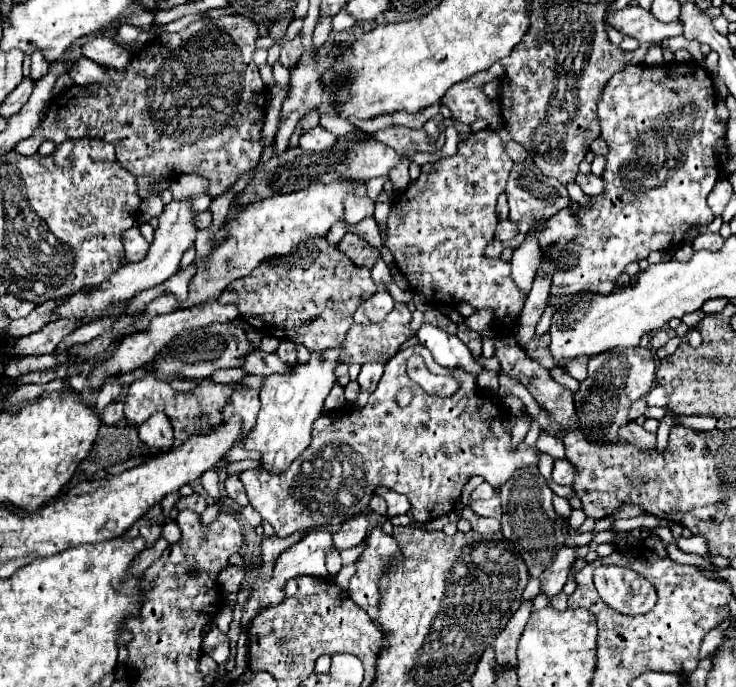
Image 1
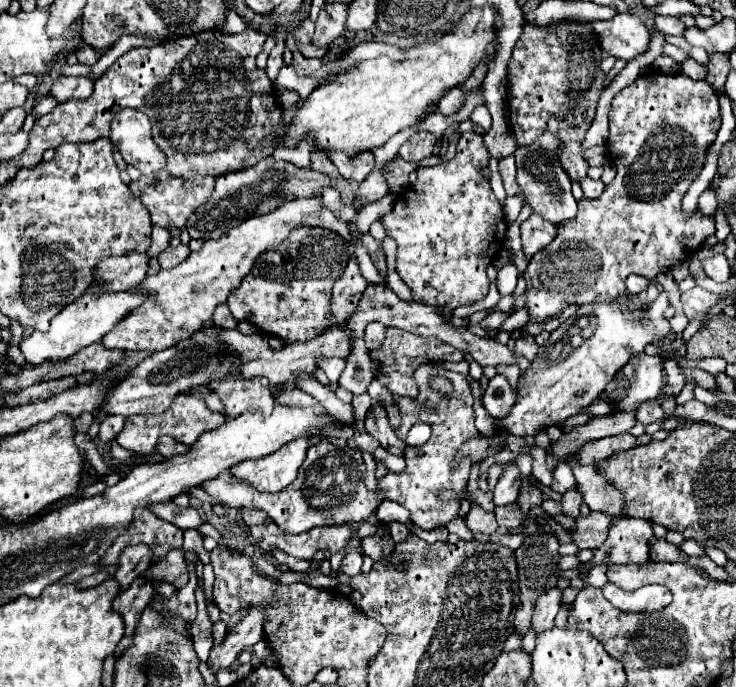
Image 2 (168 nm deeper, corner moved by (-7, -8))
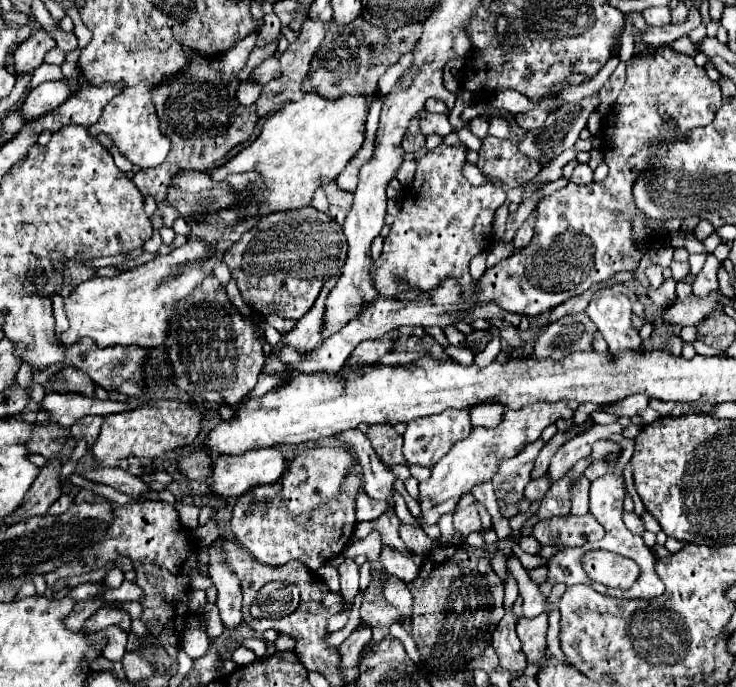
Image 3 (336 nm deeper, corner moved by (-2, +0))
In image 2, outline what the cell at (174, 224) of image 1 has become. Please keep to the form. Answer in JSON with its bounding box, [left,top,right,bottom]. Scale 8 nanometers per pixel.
[19,284,145,366]

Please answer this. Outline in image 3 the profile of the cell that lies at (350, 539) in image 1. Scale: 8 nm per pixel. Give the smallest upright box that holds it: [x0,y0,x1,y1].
[340,558,358,600]

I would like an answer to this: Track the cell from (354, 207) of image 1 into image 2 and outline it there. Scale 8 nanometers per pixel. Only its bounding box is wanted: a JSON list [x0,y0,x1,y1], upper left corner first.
[381,132,505,308]

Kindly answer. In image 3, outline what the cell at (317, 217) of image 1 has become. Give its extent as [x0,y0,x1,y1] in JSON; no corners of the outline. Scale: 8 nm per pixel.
[62,240,226,348]

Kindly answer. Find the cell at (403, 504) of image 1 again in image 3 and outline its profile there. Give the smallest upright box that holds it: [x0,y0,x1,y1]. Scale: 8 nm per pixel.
[356,492,390,522]

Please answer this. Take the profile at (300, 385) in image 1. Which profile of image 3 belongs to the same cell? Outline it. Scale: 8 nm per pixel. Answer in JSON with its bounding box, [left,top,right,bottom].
[210,448,286,498]

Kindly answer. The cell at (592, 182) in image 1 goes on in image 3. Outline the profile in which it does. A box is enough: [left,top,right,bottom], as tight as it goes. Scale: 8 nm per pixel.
[572,164,592,184]

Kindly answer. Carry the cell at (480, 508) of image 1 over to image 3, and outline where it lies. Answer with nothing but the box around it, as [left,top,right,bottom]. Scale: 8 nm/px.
[454,504,482,536]

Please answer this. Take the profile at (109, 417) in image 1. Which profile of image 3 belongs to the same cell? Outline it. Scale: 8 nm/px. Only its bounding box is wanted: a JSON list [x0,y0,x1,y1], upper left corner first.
[70,416,104,446]

